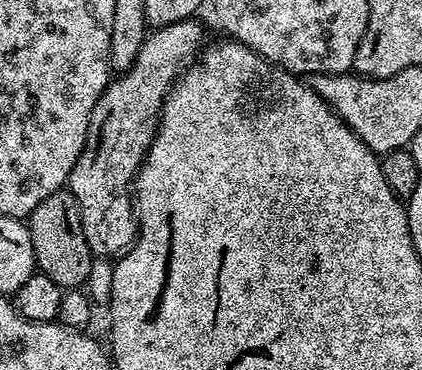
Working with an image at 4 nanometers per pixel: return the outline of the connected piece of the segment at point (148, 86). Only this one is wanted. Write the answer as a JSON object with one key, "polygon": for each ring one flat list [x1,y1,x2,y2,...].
{"polygon":[[193,18,150,29,145,35,143,48,139,50,135,64,130,70,118,73,106,86,100,100,95,104,89,117,89,131,85,147,79,160,75,160,75,168,67,183,67,188,79,204,83,236,87,240,87,248,93,253,94,259,116,259,136,242,139,227,135,217,135,198,130,187,134,185,137,171,140,170,141,162,153,143,153,137,157,135,157,125,161,122,161,109,165,98,169,95,169,89,181,77,183,71,193,65,206,42,204,28]]}

